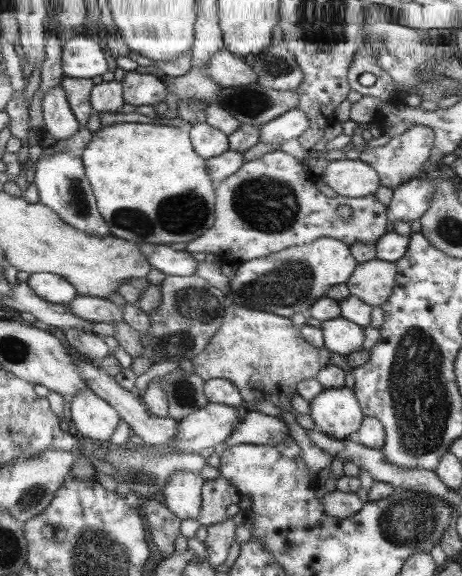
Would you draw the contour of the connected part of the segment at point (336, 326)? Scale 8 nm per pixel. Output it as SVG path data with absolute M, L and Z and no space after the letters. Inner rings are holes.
M338 316L334 320L326 320L320 324L322 331L323 346L340 356L352 354L362 349L364 332L354 322L349 322Z

